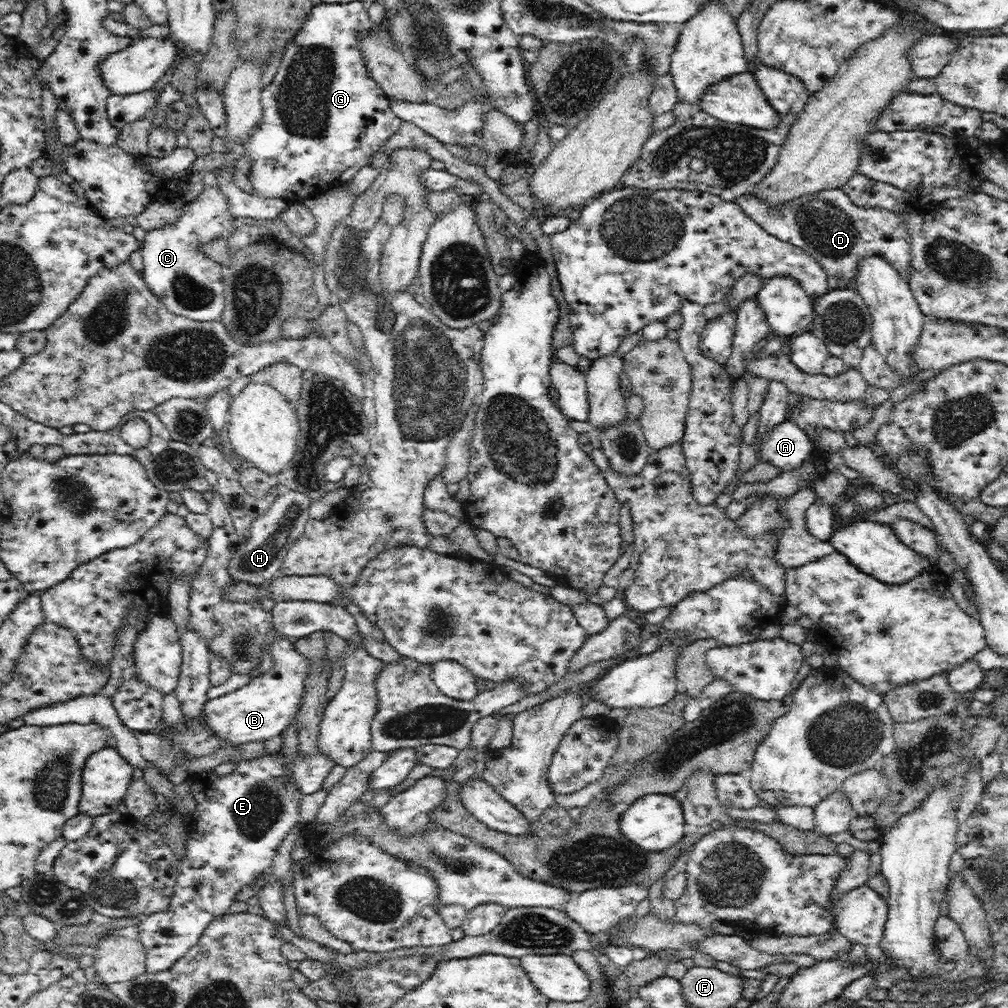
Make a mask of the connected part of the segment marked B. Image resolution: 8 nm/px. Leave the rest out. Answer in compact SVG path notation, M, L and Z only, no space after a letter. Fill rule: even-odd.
M281 634L276 637L272 657L274 668L268 674L253 678L247 686L208 699L203 704L202 723L215 737L232 746L262 743L268 738L279 736L297 714L296 702L301 700L307 664L296 653L293 644Z

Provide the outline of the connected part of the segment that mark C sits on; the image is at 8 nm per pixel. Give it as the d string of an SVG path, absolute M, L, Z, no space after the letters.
M204 185L194 201L183 204L178 219L144 234L141 248L143 279L172 313L199 322L220 319L225 310L221 264L206 255L206 246L214 240L229 238L237 223L238 218L232 214L226 194L218 186Z

